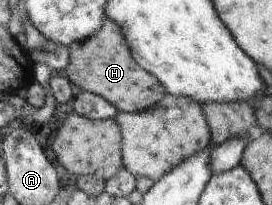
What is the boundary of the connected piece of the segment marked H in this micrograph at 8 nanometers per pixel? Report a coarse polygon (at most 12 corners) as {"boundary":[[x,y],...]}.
{"boundary":[[108,17],[69,47],[70,82],[117,111],[154,108],[166,87]]}

